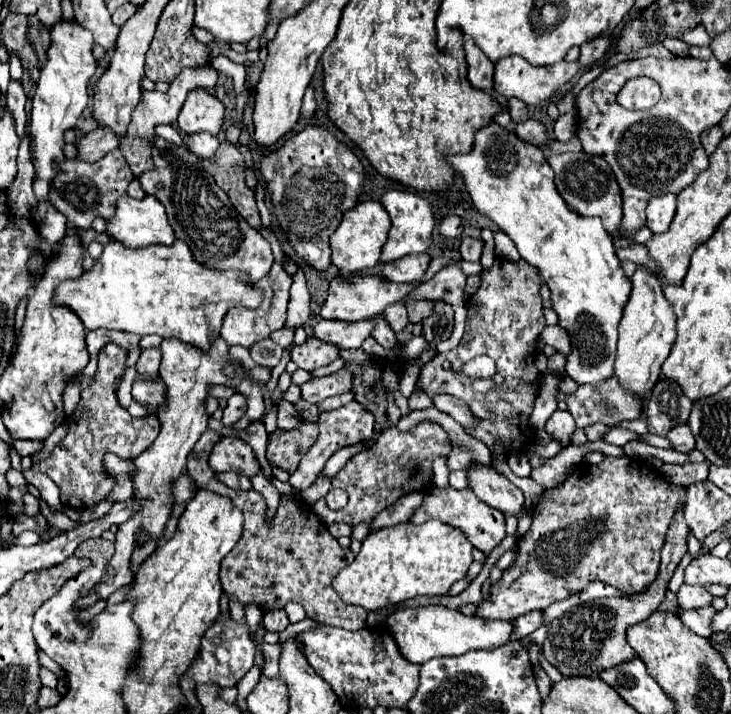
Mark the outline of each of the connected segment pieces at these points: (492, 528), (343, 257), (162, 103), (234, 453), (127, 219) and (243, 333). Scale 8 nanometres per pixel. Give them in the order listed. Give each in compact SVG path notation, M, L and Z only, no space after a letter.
M431 487L429 491L425 491L423 503L421 507L413 513L413 517L409 519L409 523L419 525L425 523L427 519L439 519L451 527L461 529L461 533L471 541L473 547L477 547L483 553L491 553L505 537L505 517L503 513L499 513L497 509L491 509L489 505L483 505L483 501L479 501L475 497L475 493L471 493L471 489L453 489L453 487Z
M361 201L353 209L349 209L341 221L341 225L331 235L331 261L339 269L339 273L359 273L367 267L375 267L379 263L381 247L387 241L387 233L391 227L391 219L379 201Z
M211 65L205 67L195 67L195 69L183 69L179 73L179 77L175 77L175 81L169 83L169 91L167 93L157 93L157 91L143 91L141 93L141 101L135 107L135 111L131 113L131 123L127 129L127 137L123 137L119 149L125 155L129 169L135 173L135 177L139 177L143 171L151 169L153 159L151 159L151 149L153 149L153 135L155 135L155 125L159 123L175 123L175 117L179 115L179 109L183 107L183 101L187 97L187 93L191 89L203 87L203 89L211 89L215 85L217 79L217 71Z
M223 437L219 443L215 443L209 457L209 467L219 473L235 471L245 477L253 477L261 471L253 449L237 437Z
M129 195L119 197L117 205L115 205L115 215L109 217L105 223L107 223L105 233L113 241L119 241L121 245L127 245L127 247L143 247L143 245L151 245L151 243L171 245L175 241L173 229L167 221L167 215L165 215L165 209L163 209L161 201L157 197L151 197L151 195L143 197L141 201L131 199Z
M273 263L271 271L259 279L255 283L257 289L263 289L263 301L257 309L247 309L247 307L235 307L229 309L225 319L223 319L223 327L221 327L221 337L229 343L229 345L241 345L241 347L251 347L255 341L267 339L271 335L271 331L277 331L285 325L287 319L287 303L289 303L289 287L291 287L293 279L285 273L285 269L279 263Z

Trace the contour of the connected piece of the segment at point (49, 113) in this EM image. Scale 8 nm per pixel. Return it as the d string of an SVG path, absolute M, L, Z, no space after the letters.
M59 21L51 29L51 45L47 49L47 61L41 69L41 77L37 81L33 109L31 109L31 153L35 163L37 179L33 183L33 191L37 201L47 201L51 191L51 181L57 171L55 159L63 159L63 133L73 127L87 105L87 83L95 73L95 57L91 55L93 37L83 29L77 21Z

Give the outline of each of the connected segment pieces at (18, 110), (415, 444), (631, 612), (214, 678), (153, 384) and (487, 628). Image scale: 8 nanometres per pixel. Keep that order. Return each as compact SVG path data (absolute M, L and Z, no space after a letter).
M17 81L9 83L9 91L7 91L7 111L11 113L13 121L15 121L15 131L19 137L25 135L25 125L27 125L27 115L25 115L25 91L23 85Z
M433 421L419 423L419 429L423 429L423 433L415 435L413 431L401 433L395 427L391 427L387 429L387 433L379 437L379 441L371 449L365 449L353 455L347 461L347 465L333 477L333 487L345 489L349 493L349 503L343 509L330 511L331 513L327 511L324 498L317 501L317 505L312 506L313 511L319 515L323 523L330 525L335 522L343 522L353 527L363 521L371 523L371 519L379 511L395 503L405 493L423 491L423 487L429 487L431 473L433 473L431 463L439 455L447 457L451 453L451 443L449 443L449 435Z
M677 511L673 525L667 531L667 543L661 551L661 565L659 565L657 579L643 593L613 597L613 599L595 599L565 611L561 617L551 621L549 625L547 639L543 641L545 659L553 667L557 667L563 677L577 677L577 675L593 677L593 675L599 675L601 669L609 669L613 665L619 665L631 659L635 653L625 639L625 629L631 623L645 621L651 613L657 611L657 607L665 599L667 585L675 573L675 567L679 565L681 557L687 553L687 539L685 539L687 535L689 535L689 529L687 529L687 523L683 521L683 513Z
M219 615L215 625L207 629L201 641L201 653L195 661L195 665L187 671L189 679L195 679L197 685L203 683L217 683L219 687L233 687L241 681L241 677L253 667L253 641L249 639L247 625L235 623L229 615Z
M141 375L135 377L133 381L133 399L147 405L149 413L157 413L157 407L163 405L165 401L165 383L161 379L145 379Z
M441 605L399 609L389 617L387 629L395 639L399 653L409 663L417 663L417 665L443 655L455 657L471 649L497 649L499 645L507 643L507 637L511 633L509 621L487 621L481 617L465 617L459 611Z

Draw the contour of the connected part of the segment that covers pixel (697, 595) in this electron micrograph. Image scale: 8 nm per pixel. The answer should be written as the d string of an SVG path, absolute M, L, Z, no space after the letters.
M683 583L681 589L679 589L679 593L677 593L677 599L679 599L679 605L683 605L685 609L689 609L689 607L711 605L713 597L701 585L687 585L687 583Z

